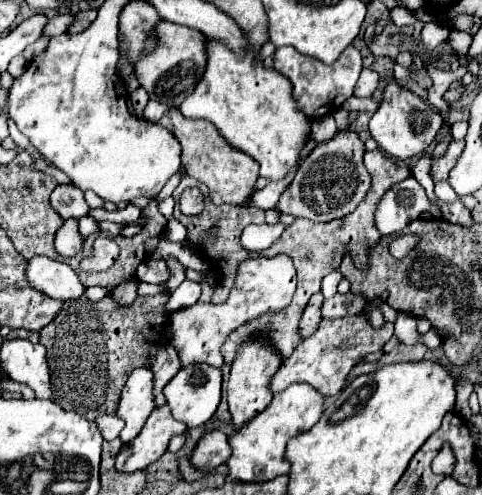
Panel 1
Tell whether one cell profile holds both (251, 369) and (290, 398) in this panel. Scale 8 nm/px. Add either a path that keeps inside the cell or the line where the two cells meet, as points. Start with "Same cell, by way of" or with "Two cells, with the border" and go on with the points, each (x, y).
Two cells, with the border (236, 430), (241, 429), (251, 419), (259, 416), (259, 413), (269, 406), (274, 394)

